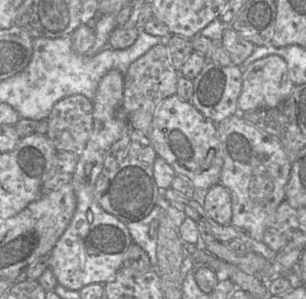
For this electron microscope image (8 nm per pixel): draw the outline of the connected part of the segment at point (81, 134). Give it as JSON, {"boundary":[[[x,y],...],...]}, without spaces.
{"boundary":[[[80,94],[65,97],[53,106],[46,121],[46,136],[55,149],[80,156],[93,130],[93,101]]]}

